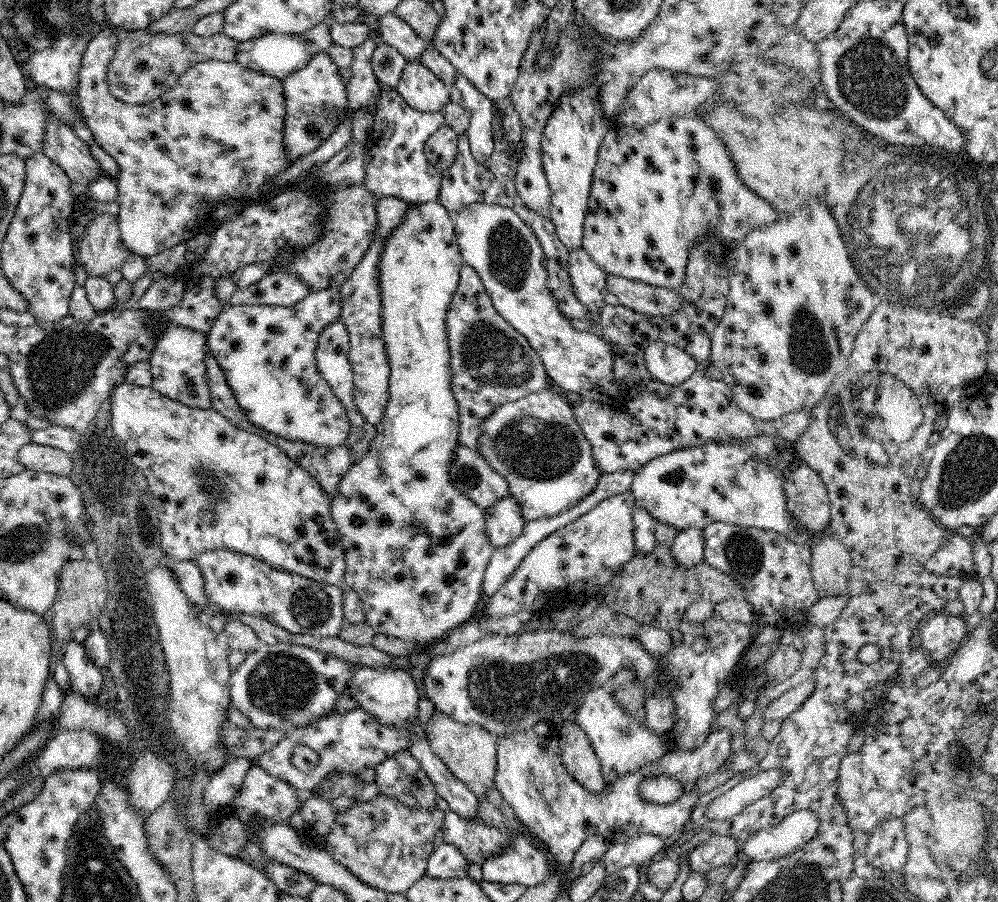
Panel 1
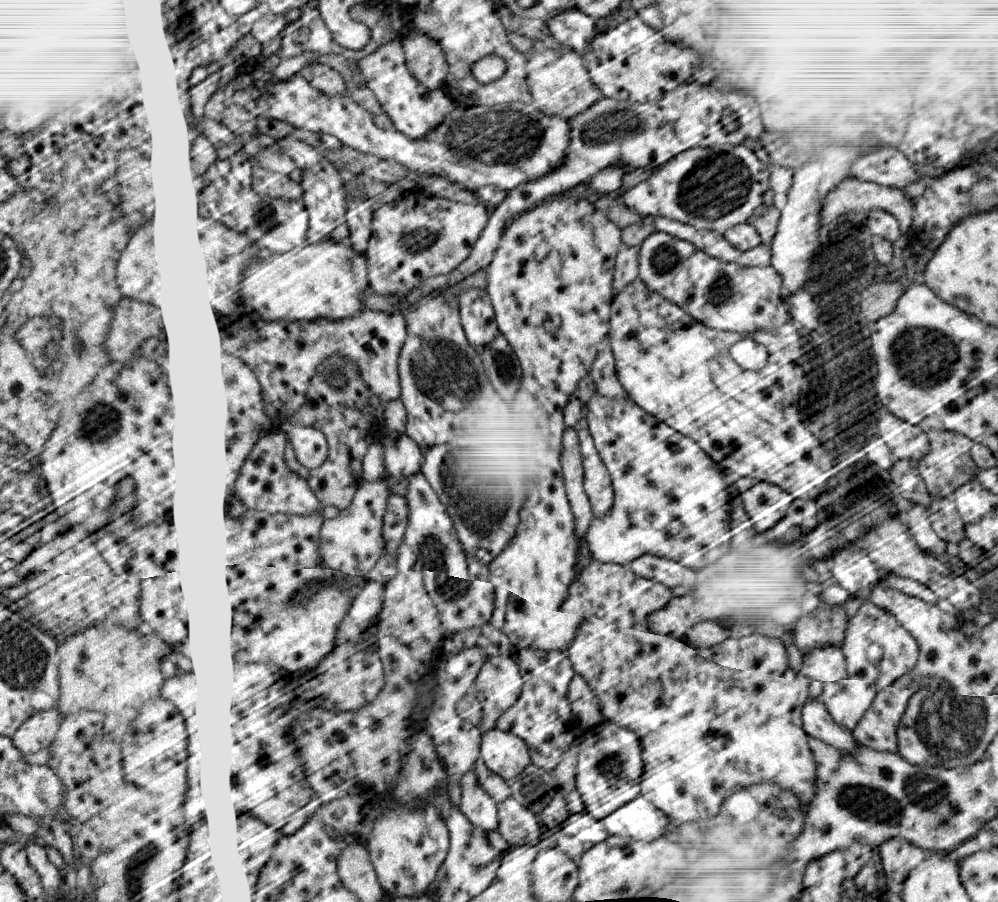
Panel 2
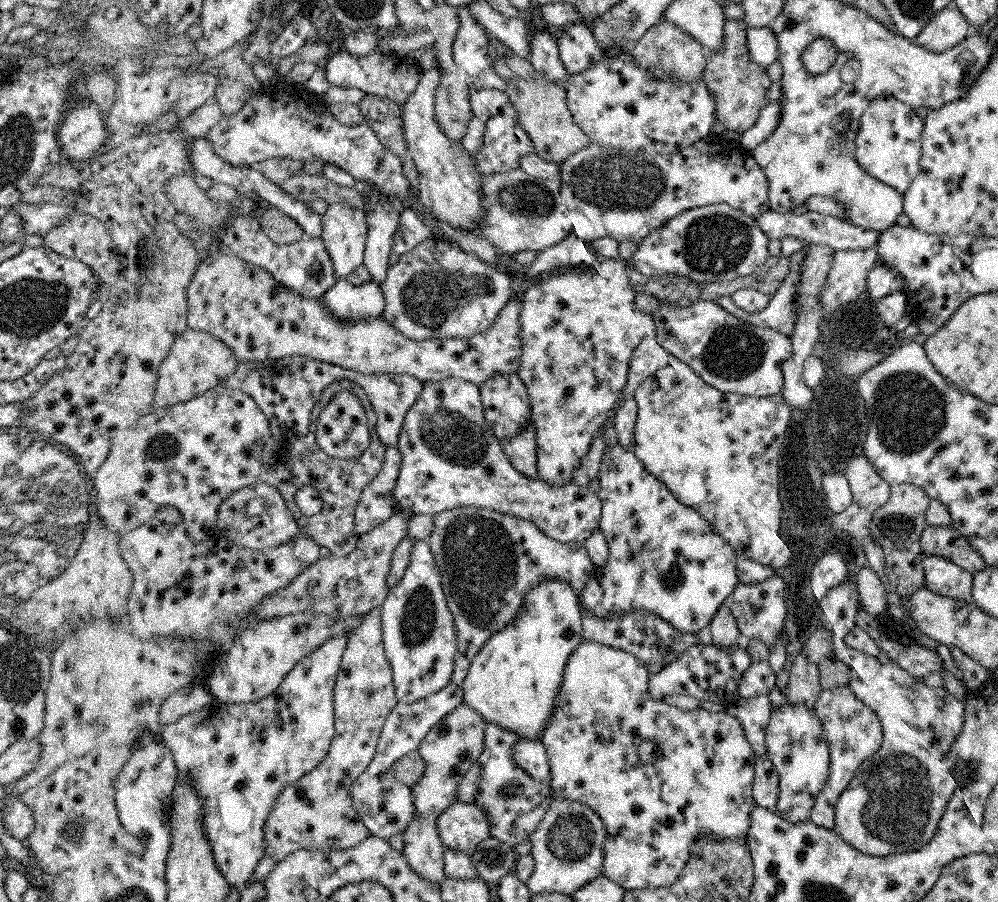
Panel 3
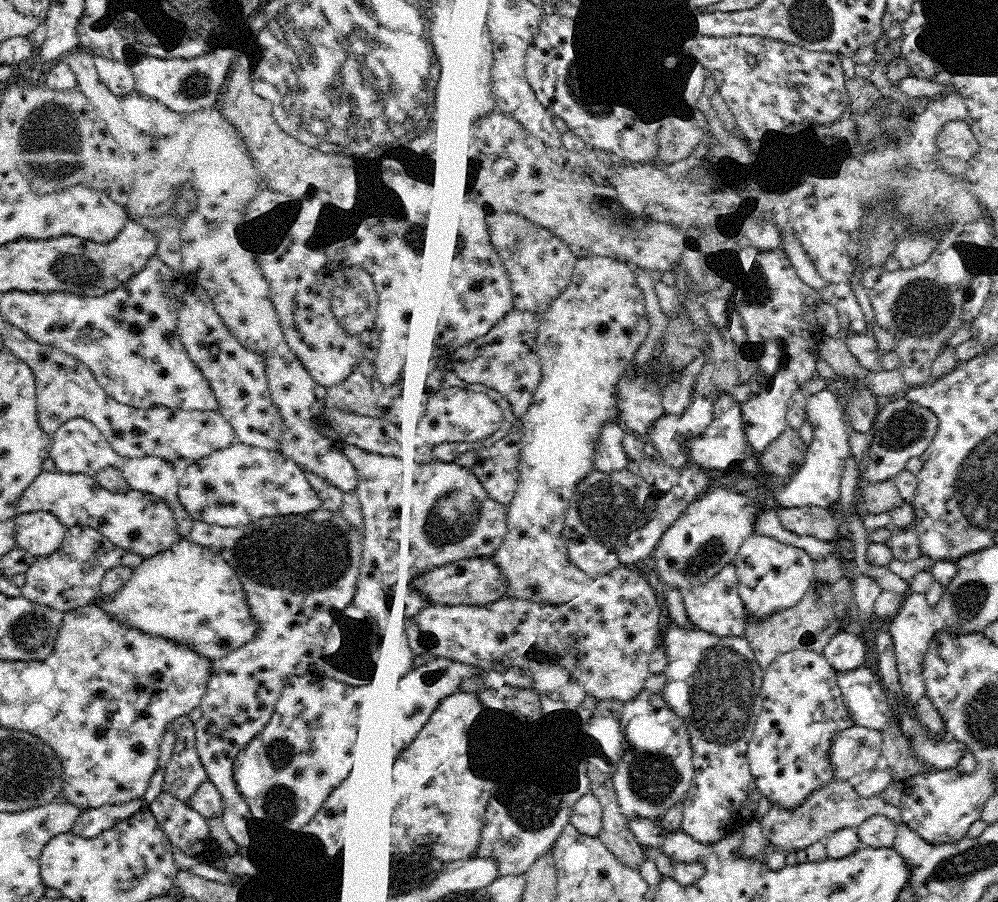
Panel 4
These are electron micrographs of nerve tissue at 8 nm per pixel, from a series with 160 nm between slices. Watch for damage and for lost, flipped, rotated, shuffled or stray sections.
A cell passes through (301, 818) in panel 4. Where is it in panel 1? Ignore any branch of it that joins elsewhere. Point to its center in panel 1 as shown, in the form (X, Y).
(265, 352)

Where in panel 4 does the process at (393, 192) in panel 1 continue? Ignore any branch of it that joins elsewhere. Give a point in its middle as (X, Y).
(69, 579)

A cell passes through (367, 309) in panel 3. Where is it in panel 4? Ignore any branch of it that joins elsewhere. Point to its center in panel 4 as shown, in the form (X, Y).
(610, 459)

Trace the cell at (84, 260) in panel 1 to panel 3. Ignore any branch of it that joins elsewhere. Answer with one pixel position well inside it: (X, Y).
(805, 684)

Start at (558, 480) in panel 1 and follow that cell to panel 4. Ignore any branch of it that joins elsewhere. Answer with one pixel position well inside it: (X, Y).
(420, 517)

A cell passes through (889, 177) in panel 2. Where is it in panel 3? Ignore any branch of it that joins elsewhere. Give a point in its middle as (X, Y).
(814, 229)

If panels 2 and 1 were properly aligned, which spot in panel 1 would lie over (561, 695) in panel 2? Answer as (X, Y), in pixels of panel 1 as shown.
(376, 155)

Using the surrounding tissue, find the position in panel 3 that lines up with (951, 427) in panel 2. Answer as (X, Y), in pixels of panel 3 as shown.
(915, 481)

